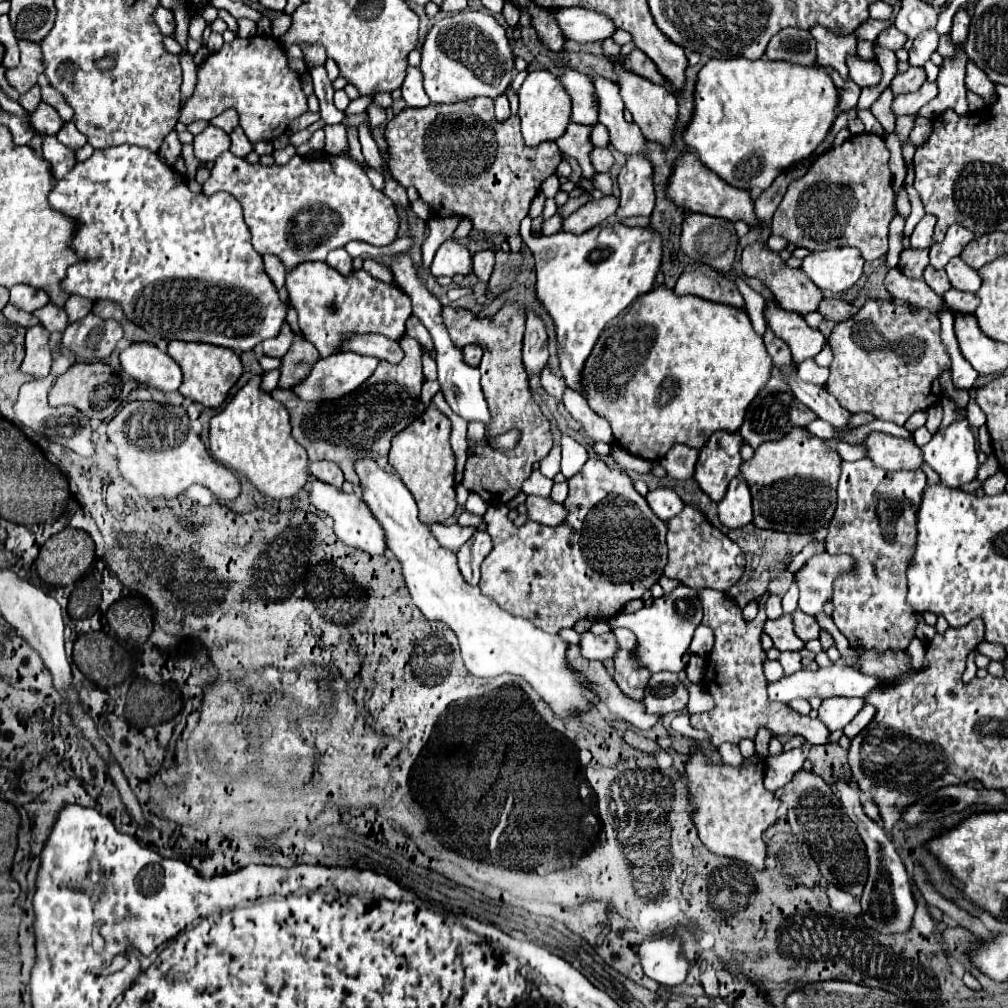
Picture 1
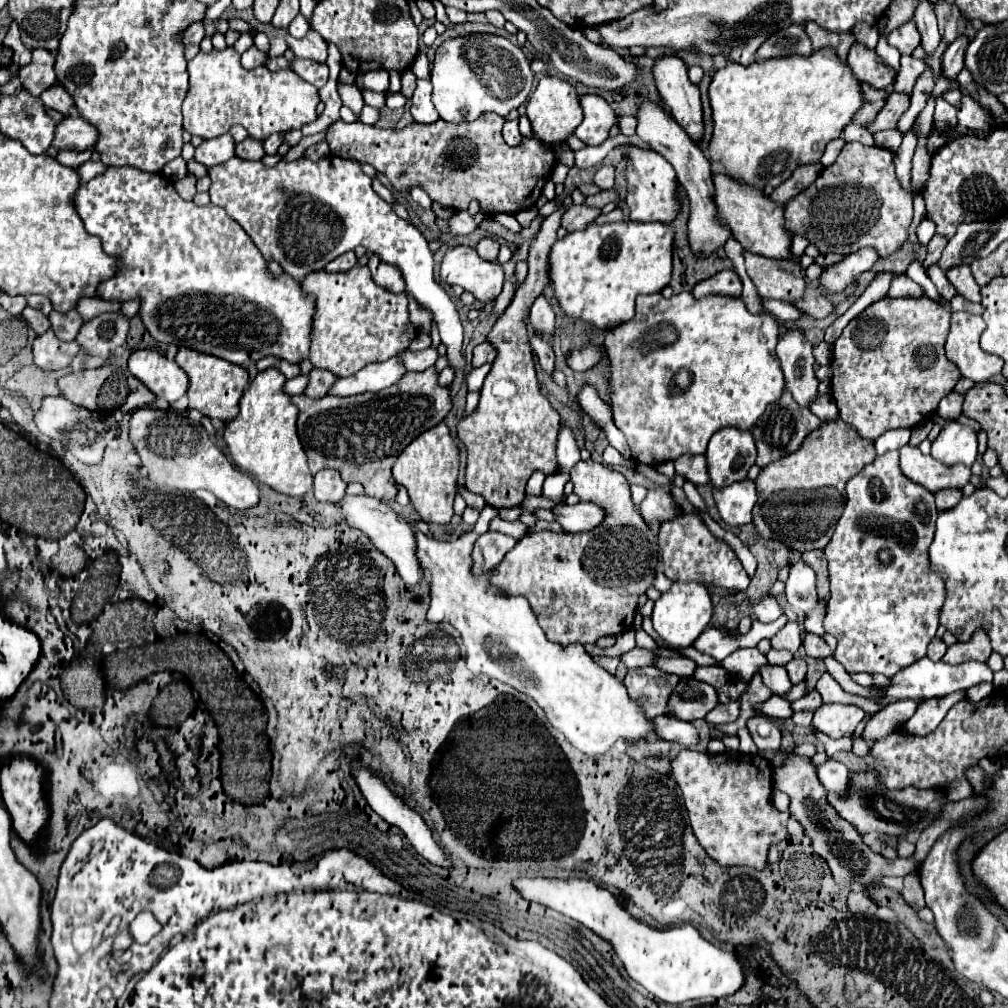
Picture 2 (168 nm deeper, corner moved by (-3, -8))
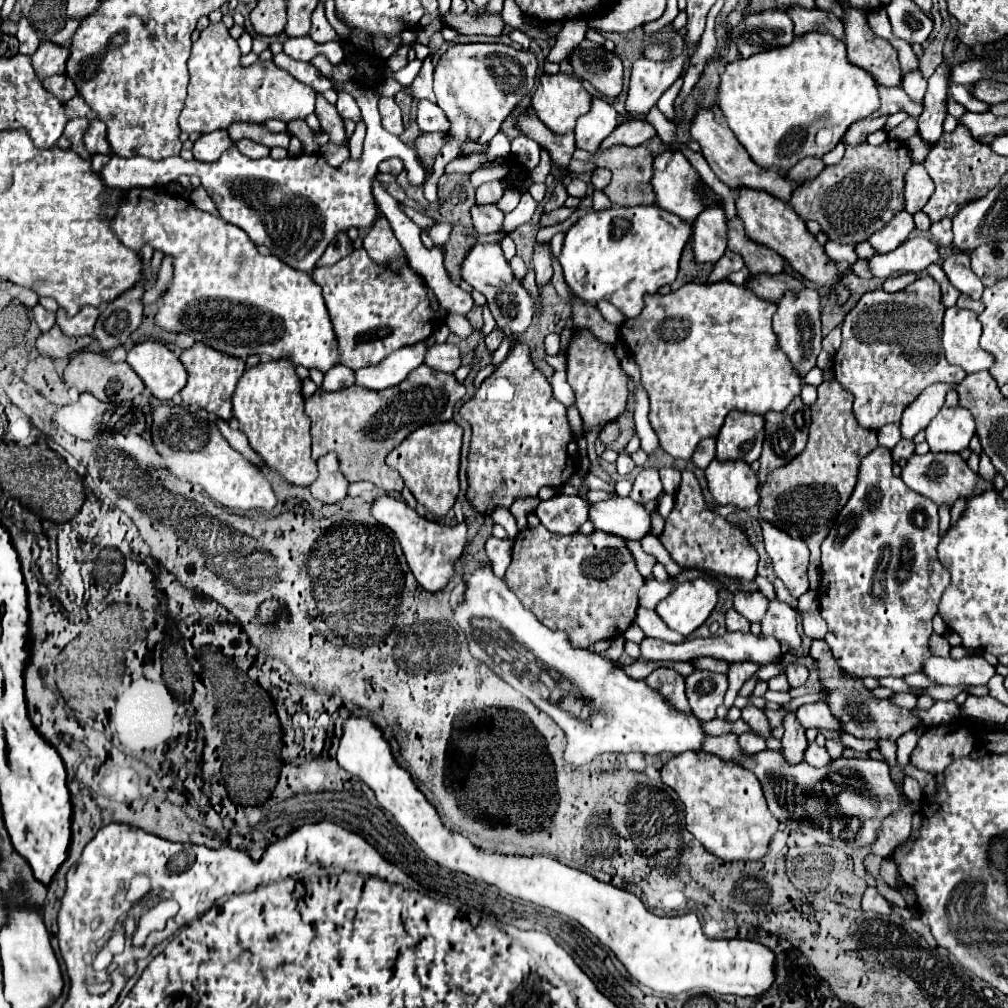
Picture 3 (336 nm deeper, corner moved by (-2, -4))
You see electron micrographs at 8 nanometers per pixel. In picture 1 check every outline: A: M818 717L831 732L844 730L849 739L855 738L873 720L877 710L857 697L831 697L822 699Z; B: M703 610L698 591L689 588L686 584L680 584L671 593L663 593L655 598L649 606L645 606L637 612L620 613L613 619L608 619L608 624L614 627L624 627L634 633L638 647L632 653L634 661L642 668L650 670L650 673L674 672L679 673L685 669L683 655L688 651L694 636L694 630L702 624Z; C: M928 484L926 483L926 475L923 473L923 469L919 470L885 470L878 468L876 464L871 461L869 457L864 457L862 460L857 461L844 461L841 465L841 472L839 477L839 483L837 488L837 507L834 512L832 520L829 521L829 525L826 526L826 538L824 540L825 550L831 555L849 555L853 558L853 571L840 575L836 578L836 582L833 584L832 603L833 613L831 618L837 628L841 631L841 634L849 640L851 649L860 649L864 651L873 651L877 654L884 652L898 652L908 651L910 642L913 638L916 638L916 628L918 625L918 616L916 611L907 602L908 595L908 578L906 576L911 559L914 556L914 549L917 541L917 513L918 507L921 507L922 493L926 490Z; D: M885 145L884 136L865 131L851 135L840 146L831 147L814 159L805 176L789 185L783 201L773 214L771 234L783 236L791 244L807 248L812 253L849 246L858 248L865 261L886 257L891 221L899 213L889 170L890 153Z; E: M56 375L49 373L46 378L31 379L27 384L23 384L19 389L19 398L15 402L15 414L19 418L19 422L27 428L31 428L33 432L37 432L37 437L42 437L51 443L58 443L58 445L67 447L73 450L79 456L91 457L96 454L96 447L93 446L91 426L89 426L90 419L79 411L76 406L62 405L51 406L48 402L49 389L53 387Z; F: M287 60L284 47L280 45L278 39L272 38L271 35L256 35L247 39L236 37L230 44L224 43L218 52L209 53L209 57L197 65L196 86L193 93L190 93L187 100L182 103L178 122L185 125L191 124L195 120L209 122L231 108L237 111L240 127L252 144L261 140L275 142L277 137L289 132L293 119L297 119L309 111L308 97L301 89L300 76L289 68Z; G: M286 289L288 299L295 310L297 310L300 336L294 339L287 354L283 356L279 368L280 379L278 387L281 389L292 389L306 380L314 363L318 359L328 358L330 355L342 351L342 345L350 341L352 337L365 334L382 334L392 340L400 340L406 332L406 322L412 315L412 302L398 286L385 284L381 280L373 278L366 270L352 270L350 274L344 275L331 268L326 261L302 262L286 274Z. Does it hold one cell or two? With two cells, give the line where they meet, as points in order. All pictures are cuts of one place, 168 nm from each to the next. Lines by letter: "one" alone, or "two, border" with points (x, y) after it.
A: two, border (865, 702), (855, 716), (844, 729)
B: one
C: one
D: one
E: one
F: one
G: two, border (300, 336), (314, 347), (320, 358)

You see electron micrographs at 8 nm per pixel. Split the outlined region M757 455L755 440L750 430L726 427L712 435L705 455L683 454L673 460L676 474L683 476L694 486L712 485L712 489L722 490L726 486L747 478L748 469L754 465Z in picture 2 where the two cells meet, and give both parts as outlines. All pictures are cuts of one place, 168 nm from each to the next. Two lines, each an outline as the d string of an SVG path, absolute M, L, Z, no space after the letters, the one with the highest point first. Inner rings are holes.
M726 427L714 433L705 453L712 489L722 490L745 480L756 455L757 448L750 430Z
M683 454L673 460L676 474L683 476L694 486L709 484L707 460L705 455Z

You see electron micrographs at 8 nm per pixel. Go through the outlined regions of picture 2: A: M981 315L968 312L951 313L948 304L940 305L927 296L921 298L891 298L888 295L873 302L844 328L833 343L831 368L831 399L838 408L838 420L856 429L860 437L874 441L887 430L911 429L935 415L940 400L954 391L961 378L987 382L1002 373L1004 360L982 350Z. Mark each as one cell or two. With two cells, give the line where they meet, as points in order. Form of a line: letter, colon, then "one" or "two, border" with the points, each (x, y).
A: two, border (951, 313), (949, 330), (944, 346), (947, 356), (963, 376)

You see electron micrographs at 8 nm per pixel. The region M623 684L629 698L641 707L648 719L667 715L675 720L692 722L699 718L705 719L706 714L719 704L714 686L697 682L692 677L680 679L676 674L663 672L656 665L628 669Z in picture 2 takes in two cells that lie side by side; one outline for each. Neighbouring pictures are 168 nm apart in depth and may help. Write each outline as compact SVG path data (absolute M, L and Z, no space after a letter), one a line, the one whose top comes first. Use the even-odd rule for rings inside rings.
M656 665L628 669L623 684L631 700L636 702L648 719L667 715L667 700L680 677L666 673Z
M692 677L677 681L667 700L667 716L685 722L705 719L706 714L719 704L716 691L714 686L697 682Z

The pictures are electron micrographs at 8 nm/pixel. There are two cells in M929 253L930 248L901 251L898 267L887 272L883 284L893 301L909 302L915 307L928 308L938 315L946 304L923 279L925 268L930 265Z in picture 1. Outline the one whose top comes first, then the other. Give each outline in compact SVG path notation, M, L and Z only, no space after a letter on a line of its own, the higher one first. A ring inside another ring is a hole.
M930 248L901 251L898 267L910 278L923 279L927 265L930 265Z
M899 267L891 268L885 276L885 288L893 297L893 301L909 302L915 307L925 307L938 315L939 310L946 307L941 296L925 283L924 279L910 278L903 274Z

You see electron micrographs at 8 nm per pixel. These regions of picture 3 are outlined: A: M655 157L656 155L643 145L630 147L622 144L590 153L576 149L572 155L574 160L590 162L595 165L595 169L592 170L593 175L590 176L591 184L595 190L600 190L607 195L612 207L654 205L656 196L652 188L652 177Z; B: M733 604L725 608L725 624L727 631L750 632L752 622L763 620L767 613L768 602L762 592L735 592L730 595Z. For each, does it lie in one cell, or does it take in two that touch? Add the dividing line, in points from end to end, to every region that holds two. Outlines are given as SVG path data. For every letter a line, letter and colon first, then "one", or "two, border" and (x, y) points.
A: two, border (595, 167), (605, 167), (611, 172), (610, 179), (602, 191)
B: two, border (729, 607), (738, 611), (750, 623)

